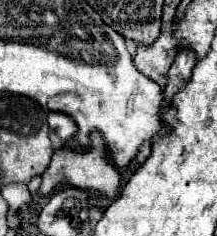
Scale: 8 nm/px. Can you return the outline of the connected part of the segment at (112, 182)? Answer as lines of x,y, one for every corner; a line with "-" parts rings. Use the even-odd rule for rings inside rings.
92,133
91,146
88,151
84,150
77,153
72,149
68,149
68,147
62,147
62,149
54,151
48,169
42,173
42,185
40,185
38,193
50,195
50,191
58,183
68,183
70,187
76,187
76,189
96,191
96,193
100,193
100,195
104,195
108,199
114,199
118,195
118,191
120,191
120,174
108,156
105,141
100,133

